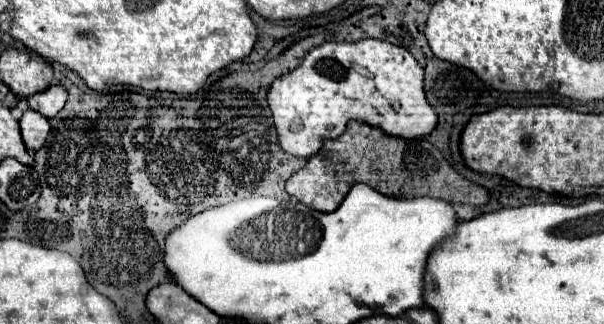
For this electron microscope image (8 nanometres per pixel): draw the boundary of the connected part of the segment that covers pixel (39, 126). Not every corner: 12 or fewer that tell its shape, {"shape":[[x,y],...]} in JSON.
{"shape":[[27,109],[19,121],[29,151],[41,149],[49,121]]}

